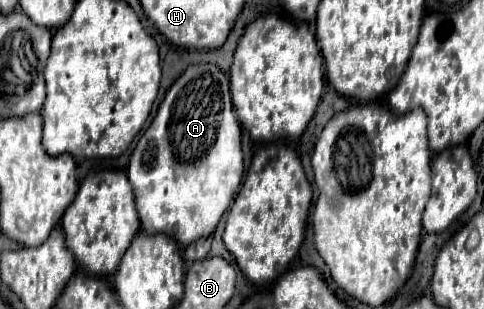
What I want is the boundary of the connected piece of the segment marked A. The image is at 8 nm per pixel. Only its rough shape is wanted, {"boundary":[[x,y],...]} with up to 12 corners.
{"boundary":[[216,64],[168,88],[128,162],[142,230],[210,236],[242,182]]}

